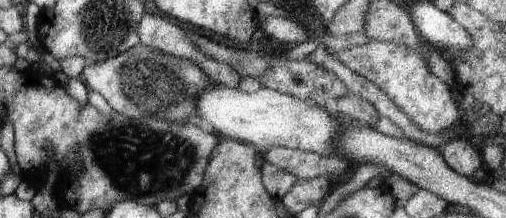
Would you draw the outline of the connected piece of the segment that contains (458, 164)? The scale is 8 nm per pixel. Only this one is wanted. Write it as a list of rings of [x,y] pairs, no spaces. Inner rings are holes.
[[[457,137],[447,141],[447,145],[441,149],[441,157],[451,171],[467,179],[477,167],[481,167],[481,161],[483,161],[479,159],[479,153],[467,141],[457,139]]]

